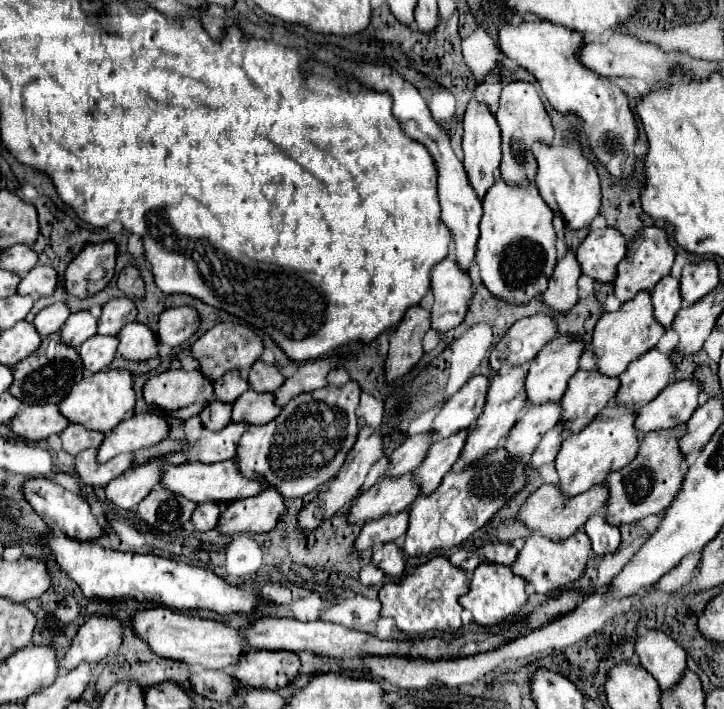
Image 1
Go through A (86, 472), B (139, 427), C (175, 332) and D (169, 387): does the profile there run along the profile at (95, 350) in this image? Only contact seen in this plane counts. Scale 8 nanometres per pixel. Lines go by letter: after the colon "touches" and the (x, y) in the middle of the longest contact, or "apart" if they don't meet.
A: apart
B: apart
C: apart
D: apart

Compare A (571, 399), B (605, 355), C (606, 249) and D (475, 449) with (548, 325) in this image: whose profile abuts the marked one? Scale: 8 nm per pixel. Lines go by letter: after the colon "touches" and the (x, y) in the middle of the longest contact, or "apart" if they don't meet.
A: apart
B: apart
C: apart
D: touches (519, 365)

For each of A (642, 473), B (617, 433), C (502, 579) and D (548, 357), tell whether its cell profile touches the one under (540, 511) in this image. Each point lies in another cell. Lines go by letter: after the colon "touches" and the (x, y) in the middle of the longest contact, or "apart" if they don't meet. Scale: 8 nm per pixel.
A: touches (607, 495)
B: touches (577, 495)
C: apart
D: apart

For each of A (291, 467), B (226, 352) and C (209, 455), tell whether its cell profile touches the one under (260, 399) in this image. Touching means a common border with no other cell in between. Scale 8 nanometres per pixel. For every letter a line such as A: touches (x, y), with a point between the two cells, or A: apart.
A: touches (266, 422)
B: apart
C: touches (239, 422)

